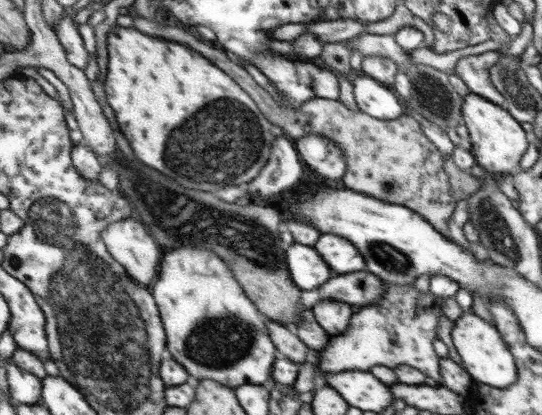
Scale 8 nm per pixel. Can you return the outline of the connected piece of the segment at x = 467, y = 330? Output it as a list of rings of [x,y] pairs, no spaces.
[[[466,312],[463,317],[453,323],[451,338],[457,353],[462,357],[464,369],[476,379],[476,383],[499,387],[500,390],[503,390],[517,381],[516,361],[510,355],[505,341],[502,341],[503,337],[500,337],[500,333],[496,331],[496,326],[492,327],[484,319],[477,317],[473,313]]]

